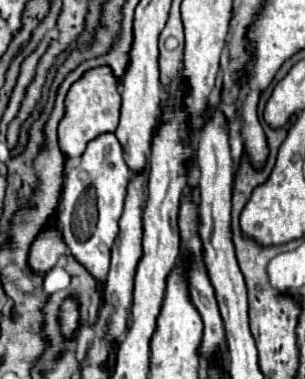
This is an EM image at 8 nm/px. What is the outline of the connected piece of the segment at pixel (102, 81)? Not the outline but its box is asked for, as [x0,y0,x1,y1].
[59,67,121,159]

